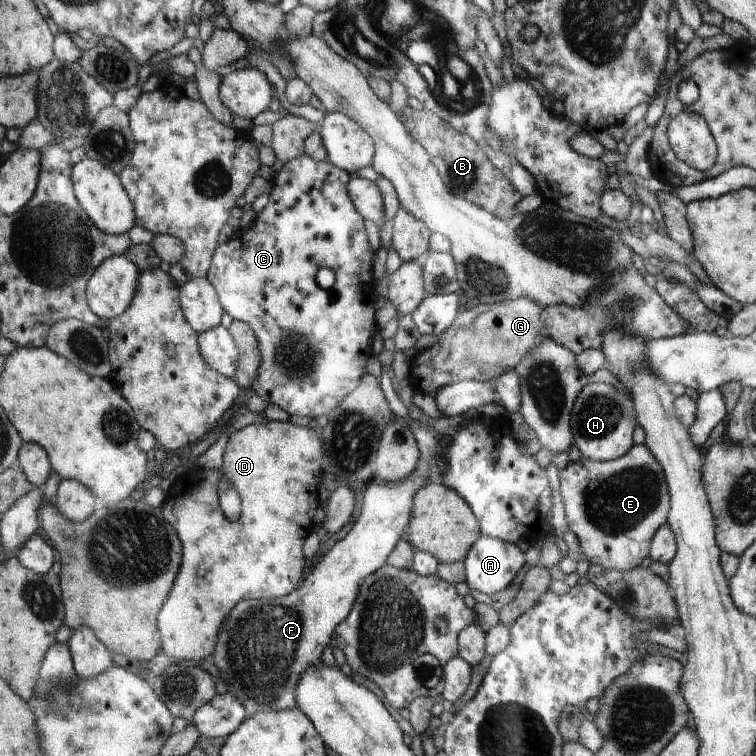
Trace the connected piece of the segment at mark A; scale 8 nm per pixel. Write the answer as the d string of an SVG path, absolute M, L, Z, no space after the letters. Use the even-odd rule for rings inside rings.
M481 535L463 563L469 588L491 597L514 580L524 566L524 552L515 544Z

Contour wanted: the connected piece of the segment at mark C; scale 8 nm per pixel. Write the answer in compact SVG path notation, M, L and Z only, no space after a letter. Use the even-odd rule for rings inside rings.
M302 155L294 158L293 161L286 164L279 164L276 167L276 174L271 181L269 202L266 207L259 212L254 218L253 225L246 231L235 233L235 235L227 242L219 244L217 252L214 253L212 259L212 268L209 269L207 278L217 290L220 296L221 305L224 310L229 312L233 320L240 320L249 323L256 332L258 342L261 349L261 366L260 372L257 374L257 380L253 382L251 388L262 400L266 400L270 404L276 404L294 416L302 416L304 418L318 418L318 416L329 416L334 408L340 404L340 401L347 395L357 389L360 385L360 378L364 374L366 362L372 356L372 336L378 332L376 324L374 324L374 314L376 314L376 294L374 294L374 284L372 284L372 252L366 240L366 232L364 232L364 220L361 213L353 204L350 198L348 184L351 178L349 172L339 169L328 160L318 162L317 159L310 158L310 155ZM326 266L330 268L336 276L336 281L332 290L322 290L318 288L316 282L316 272Z

